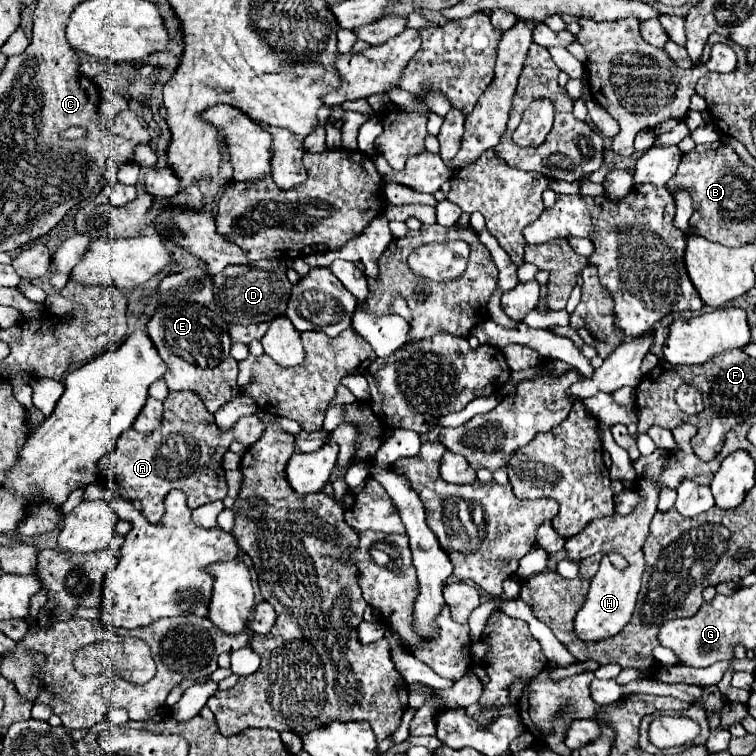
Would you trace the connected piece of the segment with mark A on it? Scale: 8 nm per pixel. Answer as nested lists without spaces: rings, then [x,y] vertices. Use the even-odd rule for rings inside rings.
[[[169,392],[165,398],[163,426],[149,436],[137,434],[129,428],[115,442],[115,448],[99,460],[99,472],[101,468],[107,470],[117,482],[117,496],[123,496],[123,500],[139,500],[145,518],[155,524],[163,516],[163,498],[173,488],[187,492],[189,508],[223,500],[227,496],[223,454],[229,450],[233,440],[239,440],[245,446],[255,444],[259,434],[263,434],[263,428],[265,424],[255,416],[243,416],[229,432],[219,432],[213,416],[197,396],[191,396],[191,392]],[[189,470],[193,472],[189,474]]]

